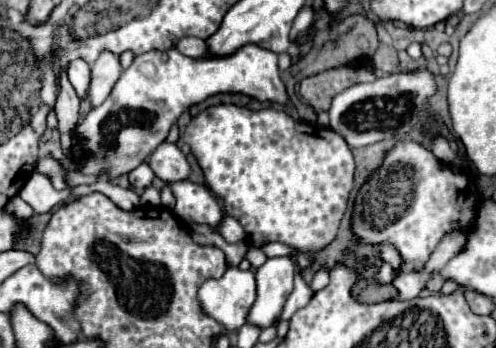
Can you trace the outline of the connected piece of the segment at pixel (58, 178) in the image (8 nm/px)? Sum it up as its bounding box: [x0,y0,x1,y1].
[37,156,67,190]

